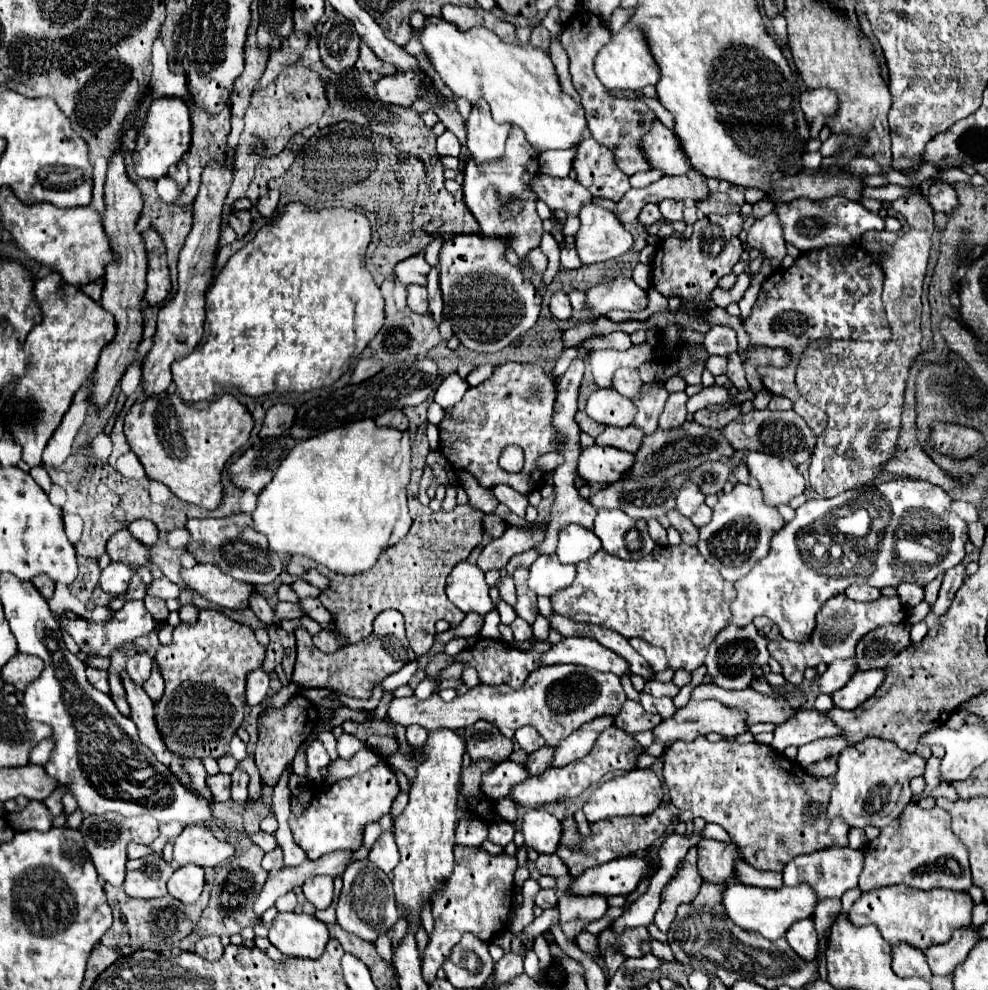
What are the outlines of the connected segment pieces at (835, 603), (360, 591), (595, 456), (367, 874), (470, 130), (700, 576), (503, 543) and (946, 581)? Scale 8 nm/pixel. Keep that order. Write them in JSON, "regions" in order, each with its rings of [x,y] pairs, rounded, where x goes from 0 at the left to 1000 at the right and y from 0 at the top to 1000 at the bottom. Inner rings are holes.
{"regions":[[[[849,600],[833,610],[833,614],[829,616],[829,622],[827,622],[825,636],[821,638],[821,644],[815,651],[795,646],[788,640],[786,630],[780,630],[776,655],[778,655],[778,661],[790,671],[795,687],[809,693],[813,689],[815,675],[827,673],[829,669],[839,671],[839,669],[849,667],[849,665],[863,665],[867,648],[878,638],[882,638],[884,634],[894,632],[894,630],[910,630],[910,628],[916,628],[916,614],[908,602],[902,602],[902,604],[894,602],[894,604],[884,606],[884,608],[863,608],[855,600]]],[[[420,501],[414,503],[414,519],[418,523],[414,539],[400,552],[394,552],[373,576],[349,582],[323,572],[323,578],[337,586],[335,594],[327,596],[323,606],[331,616],[335,616],[341,636],[351,642],[353,651],[373,644],[378,638],[378,626],[388,616],[400,614],[410,624],[416,655],[422,663],[428,663],[440,648],[442,626],[452,626],[463,632],[471,624],[469,618],[452,606],[450,586],[456,574],[473,566],[477,556],[487,549],[491,519],[475,509],[463,511],[459,517],[436,517]]],[[[598,451],[588,455],[586,461],[586,481],[594,487],[624,487],[631,479],[641,473],[643,461],[639,457],[618,453],[618,451]]],[[[373,869],[357,871],[347,883],[347,899],[341,911],[341,933],[371,952],[380,952],[384,943],[392,943],[400,931],[404,929],[404,921],[398,907],[398,895],[390,881],[384,881],[380,873]]],[[[489,99],[479,105],[473,119],[473,149],[481,164],[489,166],[491,162],[503,162],[503,158],[509,158],[515,131],[517,125],[503,125],[497,119],[495,105]]],[[[697,549],[665,552],[651,566],[627,566],[606,556],[596,566],[584,570],[584,584],[580,586],[578,592],[558,602],[562,618],[586,628],[612,632],[616,636],[627,638],[633,644],[645,642],[655,646],[657,651],[669,653],[675,661],[677,675],[683,677],[691,675],[695,679],[701,679],[712,671],[716,653],[732,634],[736,634],[742,606],[744,606],[744,592],[734,584],[730,584],[730,580],[720,570],[716,570],[712,562],[707,562],[707,556]]],[[[554,521],[546,527],[541,527],[535,533],[523,533],[523,531],[515,531],[511,535],[511,539],[503,545],[497,545],[485,560],[483,564],[483,572],[487,578],[493,576],[509,576],[513,572],[513,568],[517,566],[517,562],[521,560],[529,560],[537,554],[541,554],[544,549],[550,547],[552,543],[552,533],[554,533]]],[[[974,569],[970,571],[972,572],[961,576],[961,578],[954,582],[954,592],[952,592],[950,604],[948,604],[948,608],[944,610],[944,620],[946,620],[946,622],[952,622],[952,618],[956,618],[956,616],[961,614],[961,610],[963,610],[963,606],[965,606],[969,594],[971,594],[973,588],[975,588],[975,573],[977,574],[977,572]]]]}

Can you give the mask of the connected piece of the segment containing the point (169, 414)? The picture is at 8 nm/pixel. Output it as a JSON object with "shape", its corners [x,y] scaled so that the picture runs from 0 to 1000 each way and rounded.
{"shape":[[[165,396],[135,408],[127,422],[127,440],[149,481],[171,491],[179,503],[210,515],[224,511],[224,479],[230,465],[252,444],[254,434],[256,422],[252,414],[232,398],[207,412],[193,412],[181,400]]]}

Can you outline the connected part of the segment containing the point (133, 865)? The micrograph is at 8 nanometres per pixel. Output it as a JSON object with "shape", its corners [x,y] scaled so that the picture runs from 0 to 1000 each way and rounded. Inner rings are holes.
{"shape":[[[157,863],[131,869],[124,897],[135,907],[165,907],[175,881],[175,875]]]}

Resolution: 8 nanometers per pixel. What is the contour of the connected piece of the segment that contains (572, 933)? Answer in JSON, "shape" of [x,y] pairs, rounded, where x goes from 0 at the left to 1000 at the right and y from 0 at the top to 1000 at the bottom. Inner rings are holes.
{"shape":[[[579,930],[568,933],[568,938],[576,947],[576,949],[580,951],[582,947],[588,942],[589,938],[596,933],[596,931],[590,931],[590,930]]]}

